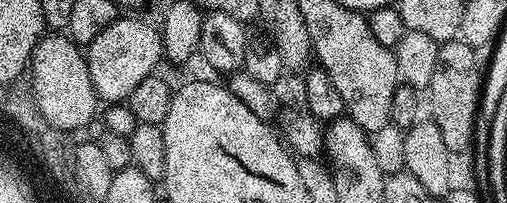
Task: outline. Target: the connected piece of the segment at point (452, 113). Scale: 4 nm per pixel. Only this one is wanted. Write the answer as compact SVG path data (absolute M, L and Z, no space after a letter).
M459 37L441 43L438 49L438 65L434 68L434 77L430 77L430 85L426 88L426 95L432 102L430 118L438 125L442 138L446 141L446 149L457 148L466 150L473 146L475 137L476 112L480 107L482 80L480 81L480 59L477 48L466 45Z

